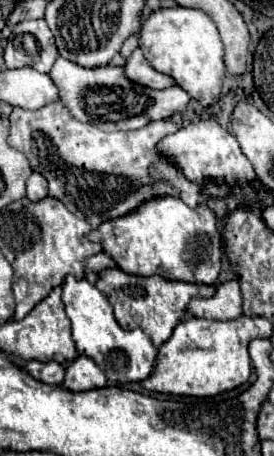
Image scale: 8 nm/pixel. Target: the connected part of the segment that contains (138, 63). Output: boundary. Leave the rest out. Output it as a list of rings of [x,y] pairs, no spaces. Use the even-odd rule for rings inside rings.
[[[135,49],[133,55],[127,59],[127,63],[125,63],[125,75],[127,75],[131,81],[141,83],[141,85],[151,87],[151,89],[167,89],[167,87],[177,85],[177,83],[173,81],[173,77],[155,71],[155,69],[147,63],[147,59],[143,57],[141,49]]]

